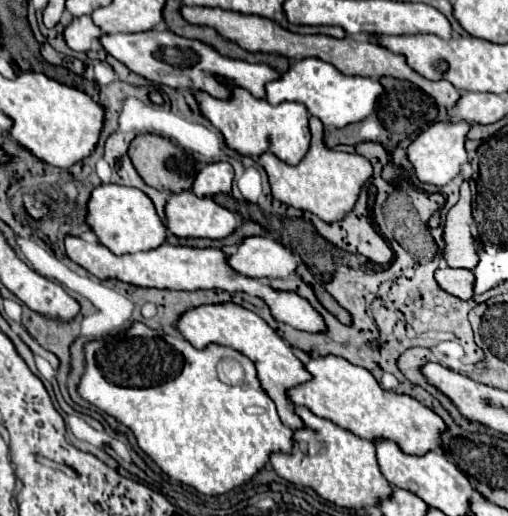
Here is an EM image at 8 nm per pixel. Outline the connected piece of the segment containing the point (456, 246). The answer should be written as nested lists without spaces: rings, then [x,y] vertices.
[[[464,181],[460,187],[460,199],[446,213],[446,221],[444,221],[442,259],[448,263],[448,267],[472,269],[478,263],[470,223],[472,223],[470,189],[468,189],[468,181]]]

